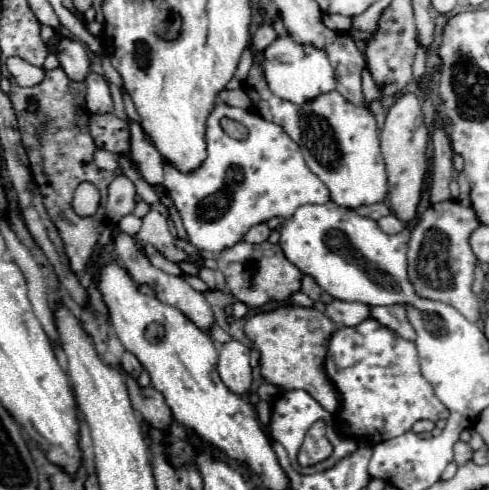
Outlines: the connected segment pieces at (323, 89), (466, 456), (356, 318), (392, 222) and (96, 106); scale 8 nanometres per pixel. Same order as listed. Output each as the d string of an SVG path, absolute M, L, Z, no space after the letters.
M289 35L277 37L263 53L261 53L261 67L265 73L265 81L269 89L291 103L305 103L311 101L323 93L329 93L335 89L335 73L327 59L327 53L323 49L311 47L311 45L299 45Z
M457 441L455 443L455 463L461 467L463 463L469 463L471 461L471 455L473 455L473 449L469 447L469 443L463 443L463 441Z
M335 299L327 305L327 315L337 327L353 327L369 317L369 305Z
M391 213L391 215L385 215L385 217L381 217L379 221L377 221L377 225L379 225L379 229L383 231L383 233L389 233L389 235L393 235L393 233L399 233L405 225Z
M89 73L85 79L87 85L87 109L91 113L109 113L113 111L113 99L109 93L109 83L99 73Z

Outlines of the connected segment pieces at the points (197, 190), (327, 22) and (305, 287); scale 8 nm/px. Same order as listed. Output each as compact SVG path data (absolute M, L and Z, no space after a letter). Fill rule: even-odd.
M221 101L215 103L207 117L207 159L189 173L165 161L163 187L175 199L189 243L209 253L233 247L257 223L271 217L287 219L301 205L329 201L329 189L305 165L299 145L279 125ZM223 117L241 121L249 129L249 137L243 141L231 139L221 129Z
M323 13L322 22L329 29L339 31L339 33L351 29L351 19L343 15Z
M303 275L303 279L301 279L301 291L303 291L305 295L309 295L313 301L319 301L321 295L323 295L321 287L319 287L309 275Z

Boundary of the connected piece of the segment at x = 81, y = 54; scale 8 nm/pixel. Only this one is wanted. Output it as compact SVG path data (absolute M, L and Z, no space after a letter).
M61 37L57 41L57 57L61 61L63 71L69 75L69 79L83 81L85 75L89 73L91 61L85 47L79 41L71 37Z

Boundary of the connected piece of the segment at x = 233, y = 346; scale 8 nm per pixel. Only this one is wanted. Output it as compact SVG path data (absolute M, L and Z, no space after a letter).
M239 341L223 343L219 349L217 373L221 381L237 395L245 395L251 385L251 365L249 365L251 349Z

